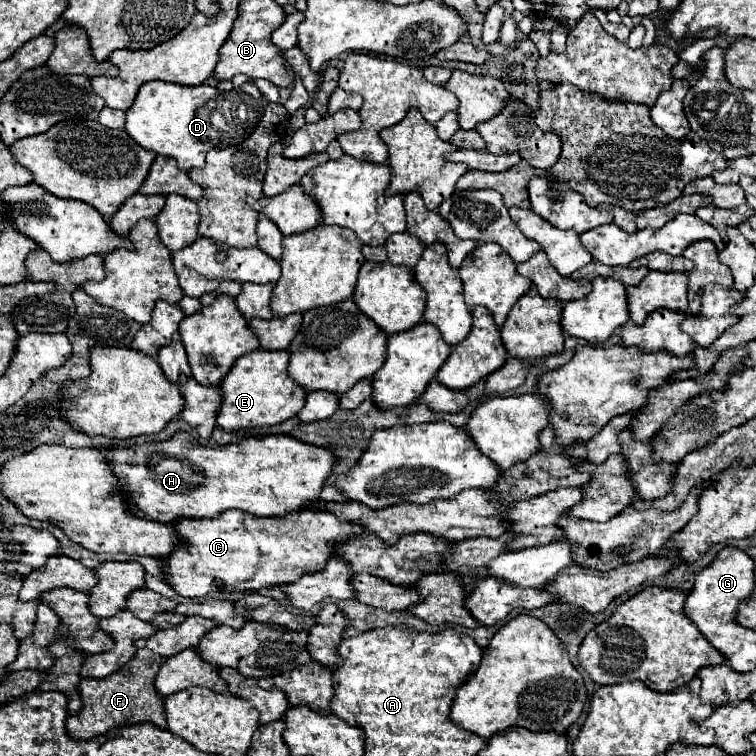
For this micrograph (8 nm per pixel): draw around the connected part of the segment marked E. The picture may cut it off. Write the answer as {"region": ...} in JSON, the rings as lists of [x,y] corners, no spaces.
{"region":[[[288,349],[284,351],[262,351],[242,355],[230,373],[224,377],[222,389],[222,407],[218,413],[218,425],[224,431],[236,431],[242,427],[258,425],[278,425],[300,413],[306,401],[306,391],[300,389],[296,381],[288,377]]]}

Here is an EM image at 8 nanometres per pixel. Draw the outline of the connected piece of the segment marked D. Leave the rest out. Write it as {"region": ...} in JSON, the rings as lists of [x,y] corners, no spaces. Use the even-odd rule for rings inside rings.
{"region":[[[148,81],[140,87],[130,111],[126,111],[126,133],[144,149],[174,157],[180,169],[190,171],[204,165],[204,157],[212,147],[226,149],[248,139],[266,107],[260,97],[260,89],[252,81],[224,93],[208,83],[190,87],[170,81]]]}

